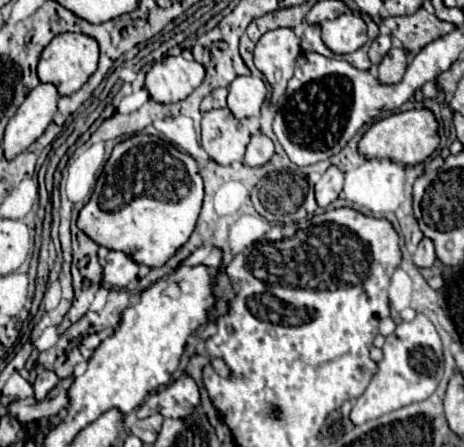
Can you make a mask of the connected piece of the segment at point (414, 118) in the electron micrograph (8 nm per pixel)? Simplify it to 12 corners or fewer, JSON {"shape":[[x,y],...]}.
{"shape":[[426,108],[374,122],[358,144],[368,160],[404,166],[438,148]]}

